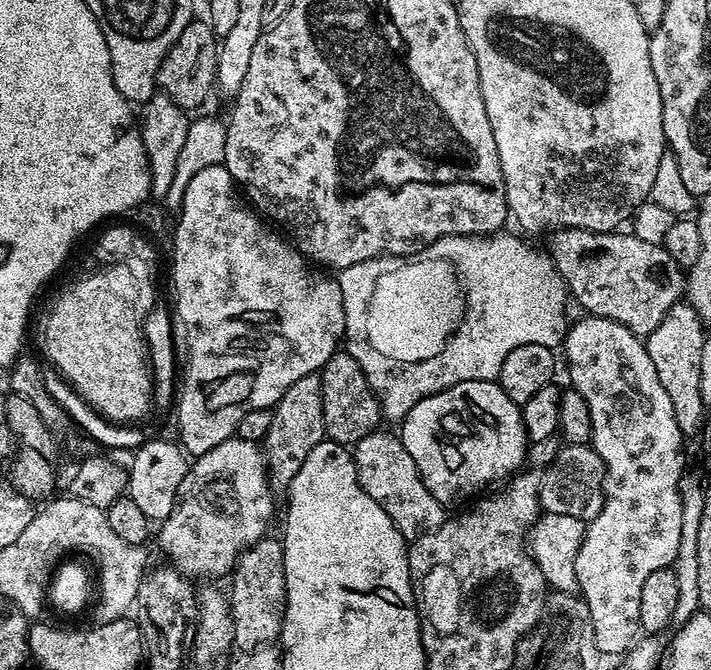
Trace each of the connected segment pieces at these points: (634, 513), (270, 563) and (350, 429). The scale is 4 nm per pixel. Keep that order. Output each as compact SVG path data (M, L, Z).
M585 315L584 320L580 320L571 325L568 331L564 333L564 339L562 341L562 349L564 348L564 356L568 359L568 376L572 379L572 384L576 387L575 395L579 399L584 401L586 410L588 411L588 417L590 418L590 426L592 427L592 435L590 437L591 448L594 449L598 455L601 456L602 462L605 464L606 473L602 476L602 495L603 495L603 504L600 506L600 509L597 512L597 516L592 520L587 521L586 527L582 532L582 537L579 541L580 549L576 555L576 578L578 581L579 591L582 593L583 600L588 604L590 610L590 617L593 619L594 624L594 635L595 641L598 644L598 650L605 651L611 654L625 653L633 644L636 643L638 639L638 633L641 631L641 626L639 622L639 610L642 605L642 586L646 583L646 578L649 578L650 574L653 574L654 571L659 568L671 568L673 562L676 560L676 555L678 554L678 546L680 545L680 535L682 534L682 502L680 501L680 479L686 475L686 468L684 468L684 443L686 443L686 437L683 432L678 430L678 421L674 418L674 406L670 402L670 394L666 394L666 386L662 386L662 382L658 382L658 370L654 370L654 362L650 362L650 354L648 353L645 341L639 336L635 336L631 330L626 326L622 326L618 322L614 322L610 318L602 318L601 316L590 316Z
M265 538L245 548L236 559L236 567L230 573L230 603L232 605L232 635L237 649L247 650L268 646L279 637L284 624L284 599L286 598L286 578L284 577L284 546L279 539Z
M337 350L318 373L322 386L324 435L345 446L355 446L362 438L377 431L382 424L380 400L374 394L362 366L346 350Z

